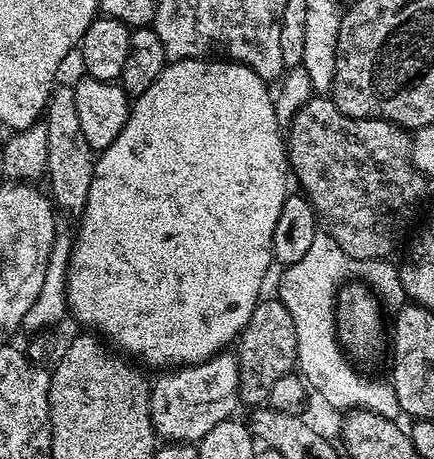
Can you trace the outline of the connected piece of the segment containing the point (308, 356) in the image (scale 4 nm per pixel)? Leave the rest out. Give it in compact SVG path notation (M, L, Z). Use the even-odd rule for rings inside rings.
M320 231L312 238L307 253L298 262L281 270L282 278L278 281L276 297L284 303L284 307L288 307L288 315L292 315L292 324L296 326L297 372L304 378L307 386L313 392L315 389L334 409L367 409L391 419L399 416L393 384L389 380L381 381L378 377L365 377L360 370L354 369L355 362L338 340L335 317L339 290L353 278L350 277L353 273L358 276L355 278L365 282L381 298L387 310L390 308L390 311L397 311L407 304L404 283L398 274L399 266L392 262L390 259L355 261L353 257L340 251L340 243L336 243L332 235Z

